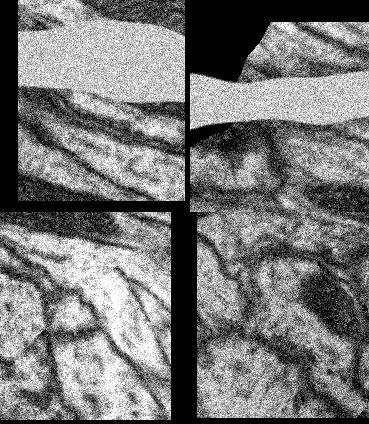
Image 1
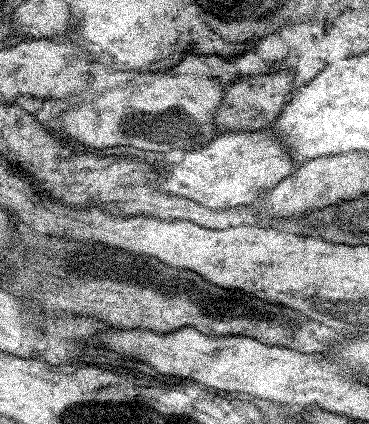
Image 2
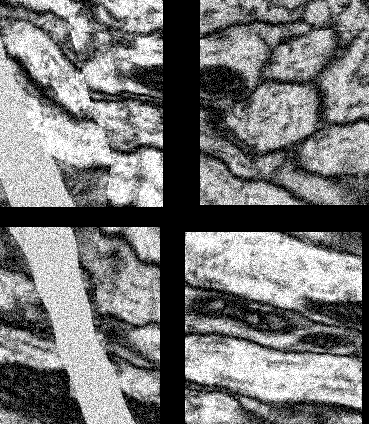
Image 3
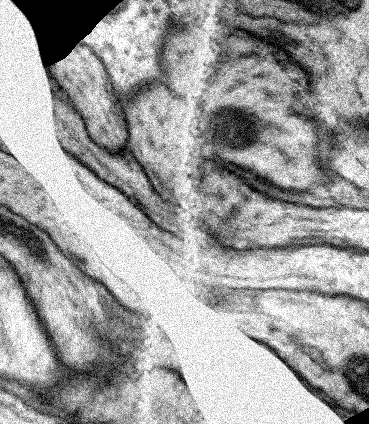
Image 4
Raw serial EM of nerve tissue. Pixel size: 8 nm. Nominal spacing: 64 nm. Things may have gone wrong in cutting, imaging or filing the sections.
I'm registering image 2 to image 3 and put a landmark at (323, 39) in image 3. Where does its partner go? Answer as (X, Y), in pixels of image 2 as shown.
(290, 75)

